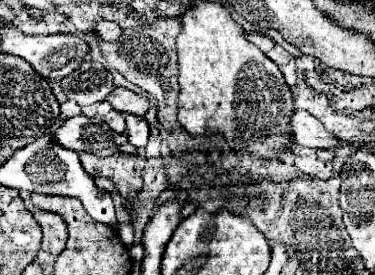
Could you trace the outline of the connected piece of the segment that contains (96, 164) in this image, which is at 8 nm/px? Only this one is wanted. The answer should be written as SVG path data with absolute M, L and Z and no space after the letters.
M81 153L81 165L83 169L95 177L95 175L103 175L109 177L115 187L117 193L127 199L133 201L137 199L141 187L143 187L143 169L147 165L145 157L139 155L127 155L127 153L115 153L111 157L95 157L93 153Z

